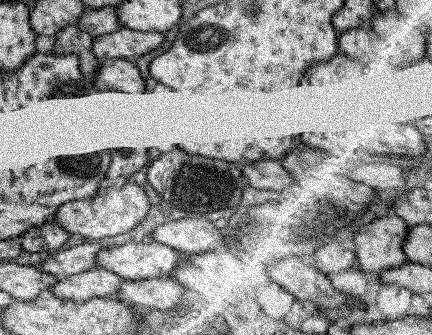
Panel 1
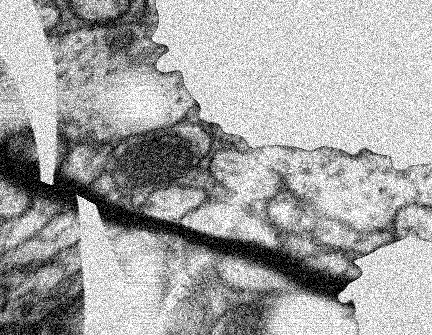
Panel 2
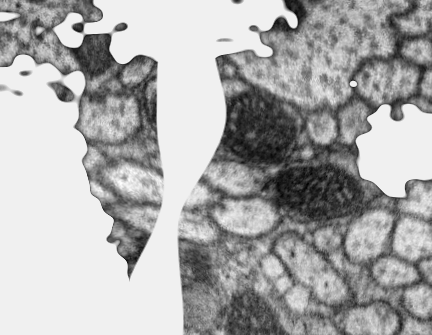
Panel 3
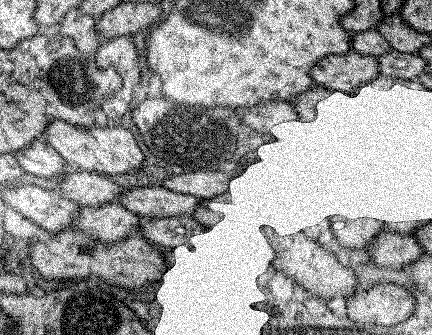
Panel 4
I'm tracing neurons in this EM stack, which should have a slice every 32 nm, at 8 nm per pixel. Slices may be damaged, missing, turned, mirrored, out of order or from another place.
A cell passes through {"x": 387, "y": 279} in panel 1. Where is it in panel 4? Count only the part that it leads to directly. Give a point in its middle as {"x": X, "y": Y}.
{"x": 391, "y": 251}

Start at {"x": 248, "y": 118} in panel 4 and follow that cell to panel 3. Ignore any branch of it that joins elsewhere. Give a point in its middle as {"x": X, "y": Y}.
{"x": 325, "y": 131}

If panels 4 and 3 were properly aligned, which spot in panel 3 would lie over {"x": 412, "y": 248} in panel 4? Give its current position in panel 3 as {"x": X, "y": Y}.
{"x": 415, "y": 276}

